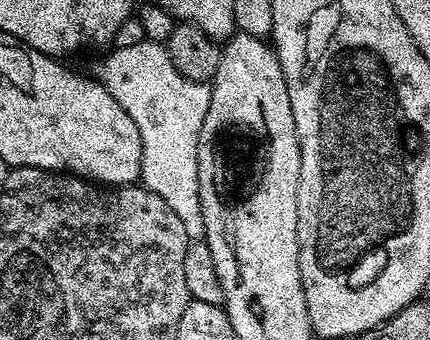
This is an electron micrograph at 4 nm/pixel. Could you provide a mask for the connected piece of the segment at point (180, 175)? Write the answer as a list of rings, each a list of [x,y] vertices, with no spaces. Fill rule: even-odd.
[[[145,40],[130,47],[113,48],[112,54],[104,61],[98,74],[99,80],[110,91],[118,105],[138,123],[138,133],[142,135],[142,171],[140,181],[144,188],[154,191],[154,195],[162,195],[170,207],[174,207],[174,215],[182,219],[189,238],[200,239],[204,236],[204,220],[198,195],[198,135],[202,135],[202,123],[206,119],[206,111],[210,107],[211,84],[186,79],[178,67],[170,59],[167,48],[161,42]]]

